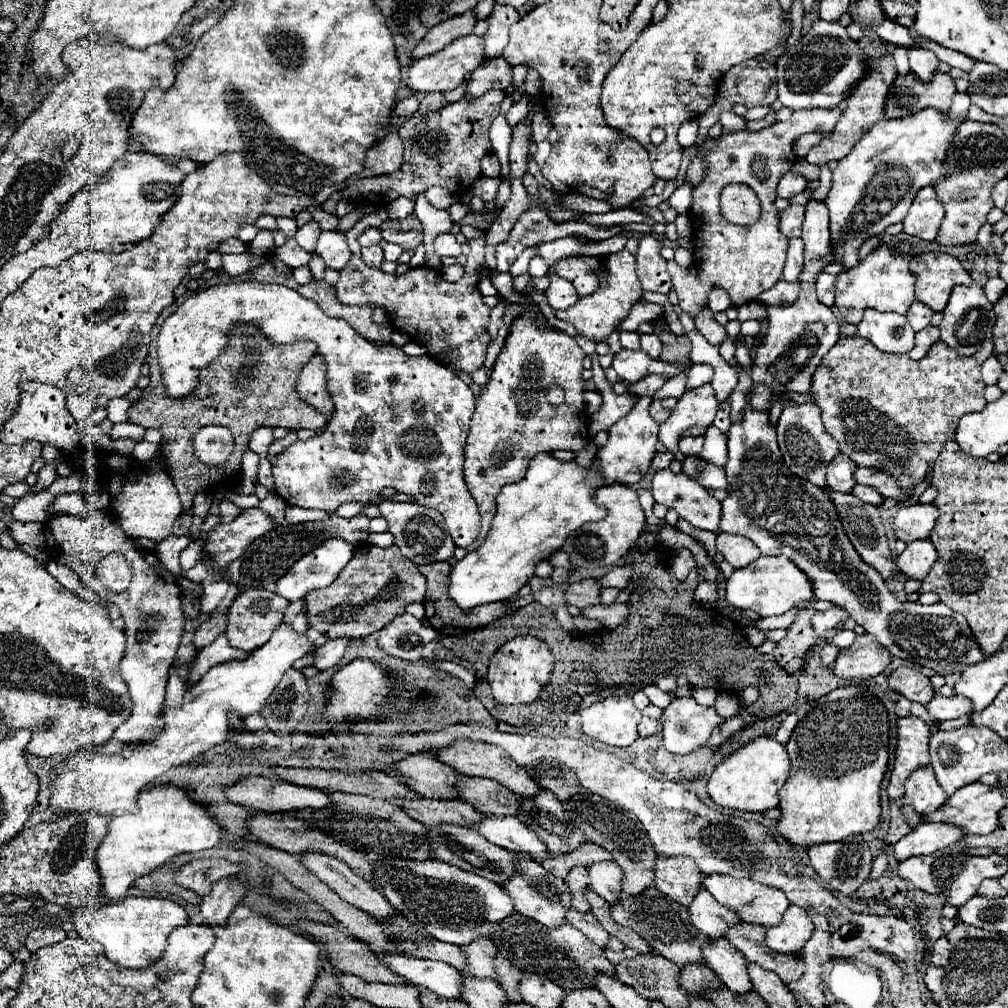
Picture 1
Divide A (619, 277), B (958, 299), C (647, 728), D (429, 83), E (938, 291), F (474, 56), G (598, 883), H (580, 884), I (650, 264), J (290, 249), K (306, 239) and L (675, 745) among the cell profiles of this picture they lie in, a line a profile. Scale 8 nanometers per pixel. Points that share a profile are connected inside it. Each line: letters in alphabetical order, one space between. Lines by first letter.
A
B
C
D F
E
G
H
I
J
K
L

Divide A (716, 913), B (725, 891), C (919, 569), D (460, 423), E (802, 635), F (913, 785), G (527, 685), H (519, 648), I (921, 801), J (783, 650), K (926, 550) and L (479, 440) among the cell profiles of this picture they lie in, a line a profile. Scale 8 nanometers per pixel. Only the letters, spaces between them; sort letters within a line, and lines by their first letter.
A
B
C K
D
E J
F I
G H
L

